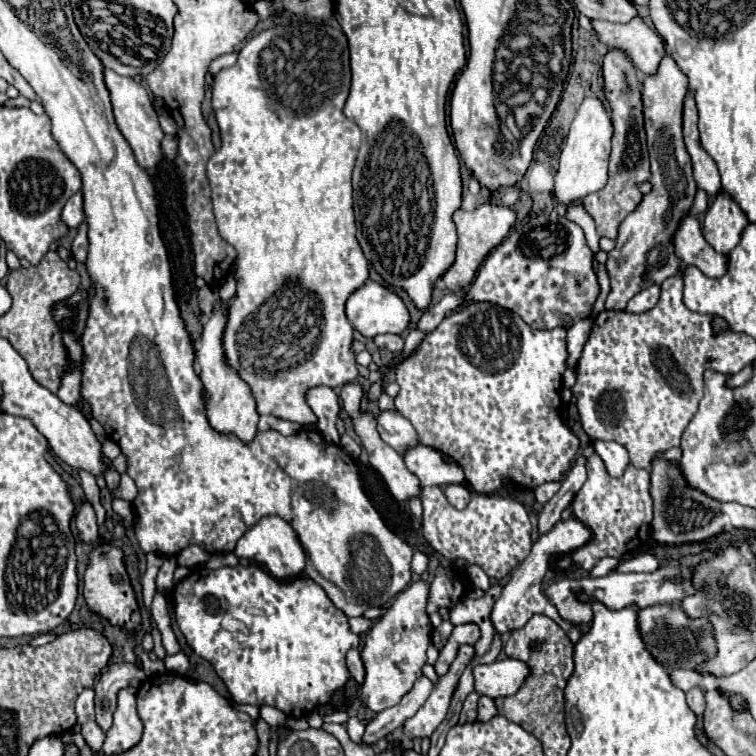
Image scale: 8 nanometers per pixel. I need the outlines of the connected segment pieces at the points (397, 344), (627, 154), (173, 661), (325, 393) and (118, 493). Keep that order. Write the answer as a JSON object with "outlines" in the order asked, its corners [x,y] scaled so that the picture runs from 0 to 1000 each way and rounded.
{"outlines":[[[[504,442],[504,444],[496,444],[493,450],[496,450],[496,455],[501,460],[512,460],[520,468],[525,468],[525,466],[533,463],[533,447],[525,444],[525,442]]],[[[808,66],[798,79],[798,101],[800,101],[800,122],[808,138],[808,153],[813,164],[811,198],[808,198],[808,214],[806,214],[806,238],[800,249],[774,259],[771,272],[784,286],[792,312],[813,317],[824,288],[848,270],[851,257],[845,254],[845,243],[861,235],[861,225],[858,225],[858,206],[856,206],[856,188],[853,188],[853,169],[851,169],[848,98],[821,66]]],[[[241,860],[226,868],[221,866],[217,870],[217,878],[221,889],[239,894],[246,892],[251,881],[250,870]]],[[[414,511],[403,519],[403,529],[425,558],[422,571],[430,577],[430,582],[438,582],[438,561],[443,561],[448,548],[446,521],[435,511]]],[[[160,627],[160,638],[157,638],[157,643],[155,643],[152,648],[147,648],[147,659],[149,659],[149,661],[152,661],[152,659],[160,659],[160,661],[173,664],[173,661],[179,661],[179,656],[181,656],[181,643],[179,643],[179,638],[176,638],[168,627]]]]}

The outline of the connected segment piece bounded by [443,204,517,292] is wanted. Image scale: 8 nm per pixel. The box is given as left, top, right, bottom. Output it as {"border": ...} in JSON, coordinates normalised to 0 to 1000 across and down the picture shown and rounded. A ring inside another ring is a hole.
{"border":[[[636,270],[634,275],[628,275],[626,280],[615,280],[615,278],[604,278],[599,283],[599,294],[604,299],[604,307],[607,307],[607,320],[604,320],[604,344],[599,349],[599,354],[594,354],[594,360],[586,365],[586,376],[597,384],[597,386],[607,386],[612,381],[618,381],[626,370],[628,370],[628,362],[636,352],[636,347],[642,344],[642,339],[655,328],[660,325],[679,294],[681,294],[684,283],[671,275],[671,272],[655,272],[655,270]]]}

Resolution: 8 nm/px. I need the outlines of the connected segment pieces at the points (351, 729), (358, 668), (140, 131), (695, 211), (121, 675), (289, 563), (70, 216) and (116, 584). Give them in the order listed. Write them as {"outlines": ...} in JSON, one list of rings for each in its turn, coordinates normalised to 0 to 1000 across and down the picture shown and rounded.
{"outlines":[[[[464,950],[459,955],[459,968],[464,974],[464,979],[470,983],[476,983],[481,971],[483,960],[475,955],[475,950]]],[[[462,860],[459,862],[459,884],[464,889],[464,894],[478,905],[478,899],[483,897],[483,884],[478,878],[478,868],[475,868],[475,860]]],[[[136,90],[136,103],[139,103],[139,114],[144,119],[144,127],[147,127],[152,161],[155,161],[160,177],[165,180],[165,185],[171,188],[171,193],[176,196],[176,204],[179,204],[184,220],[189,220],[200,230],[213,212],[213,185],[218,177],[208,161],[208,151],[205,151],[202,138],[194,127],[194,119],[192,119],[189,108],[179,108],[176,103],[165,103],[144,90]]],[[[922,254],[919,257],[919,265],[917,265],[917,272],[914,272],[914,283],[917,286],[930,286],[935,280],[935,272],[938,272],[938,262],[933,259],[933,254]]],[[[149,878],[126,902],[126,944],[128,958],[142,968],[149,958],[149,937],[155,937],[155,915],[160,910],[184,910],[192,899],[192,889],[181,878]]],[[[351,683],[332,701],[327,701],[321,706],[321,712],[311,722],[311,735],[324,738],[324,741],[332,741],[340,749],[353,751],[353,757],[361,765],[366,765],[366,767],[398,762],[401,759],[401,751],[403,751],[403,730],[401,730],[396,714],[393,714],[393,706],[369,683]]],[[[97,257],[83,275],[83,294],[91,302],[102,302],[110,294],[110,257]]],[[[131,717],[120,735],[118,735],[118,749],[112,757],[112,778],[110,778],[115,802],[128,810],[131,815],[142,817],[147,825],[155,828],[165,828],[171,836],[181,836],[187,817],[184,817],[184,802],[163,746],[163,733],[157,725],[142,720],[142,717]]]]}

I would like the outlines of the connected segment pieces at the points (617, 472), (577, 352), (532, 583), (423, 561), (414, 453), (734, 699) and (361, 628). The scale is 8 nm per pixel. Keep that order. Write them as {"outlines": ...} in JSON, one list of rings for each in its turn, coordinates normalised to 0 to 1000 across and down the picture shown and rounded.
{"outlines":[[[[790,582],[790,585],[784,585],[784,590],[787,590],[787,598],[795,603],[795,608],[800,611],[803,624],[808,630],[816,632],[816,630],[821,630],[827,624],[829,614],[832,614],[832,598],[829,598],[829,593],[824,587]]],[[[782,421],[766,423],[750,437],[750,463],[753,463],[753,484],[758,487],[769,471],[769,463],[779,447],[782,439]]],[[[753,685],[753,688],[739,688],[726,704],[716,706],[708,717],[705,717],[705,725],[700,730],[700,735],[684,749],[684,754],[676,759],[673,770],[665,775],[665,783],[660,788],[660,794],[655,796],[652,807],[649,807],[649,825],[652,831],[660,836],[660,839],[668,839],[668,836],[679,836],[684,831],[692,831],[702,815],[708,812],[721,812],[726,815],[729,820],[737,820],[737,825],[747,833],[750,841],[758,852],[769,843],[767,829],[758,828],[747,820],[742,820],[742,815],[737,815],[737,807],[731,804],[731,799],[726,799],[726,794],[721,794],[718,788],[718,780],[716,780],[716,770],[718,770],[718,762],[721,757],[726,754],[729,743],[737,741],[739,735],[750,735],[755,730],[761,730],[763,725],[774,722],[779,717],[779,701],[774,698],[774,693],[769,693],[763,685]]],[[[549,730],[546,735],[546,743],[544,743],[544,754],[549,759],[560,759],[565,754],[565,746],[567,746],[567,738],[560,733],[560,730]]],[[[554,587],[552,593],[541,593],[541,598],[533,601],[533,608],[541,624],[554,632],[557,643],[612,638],[612,619],[602,611],[589,611],[575,593]]],[[[951,913],[951,918],[967,931],[970,939],[975,942],[985,942],[988,939],[988,926],[980,921],[980,918],[972,918],[972,915],[959,915],[959,913]]],[[[462,817],[462,831],[467,839],[483,839],[491,831],[493,820],[483,820],[483,817]]]]}

